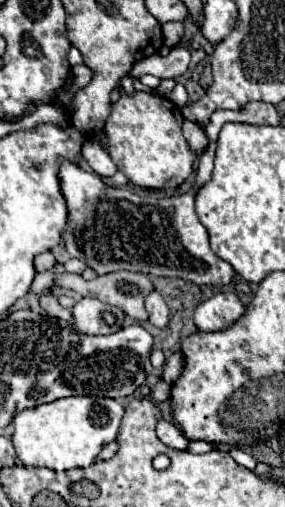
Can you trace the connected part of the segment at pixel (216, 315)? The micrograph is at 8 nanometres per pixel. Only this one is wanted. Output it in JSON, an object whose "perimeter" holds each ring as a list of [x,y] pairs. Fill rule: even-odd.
{"perimeter":[[[234,291],[218,293],[196,307],[194,323],[200,331],[228,329],[236,319],[244,315],[244,307]]]}

